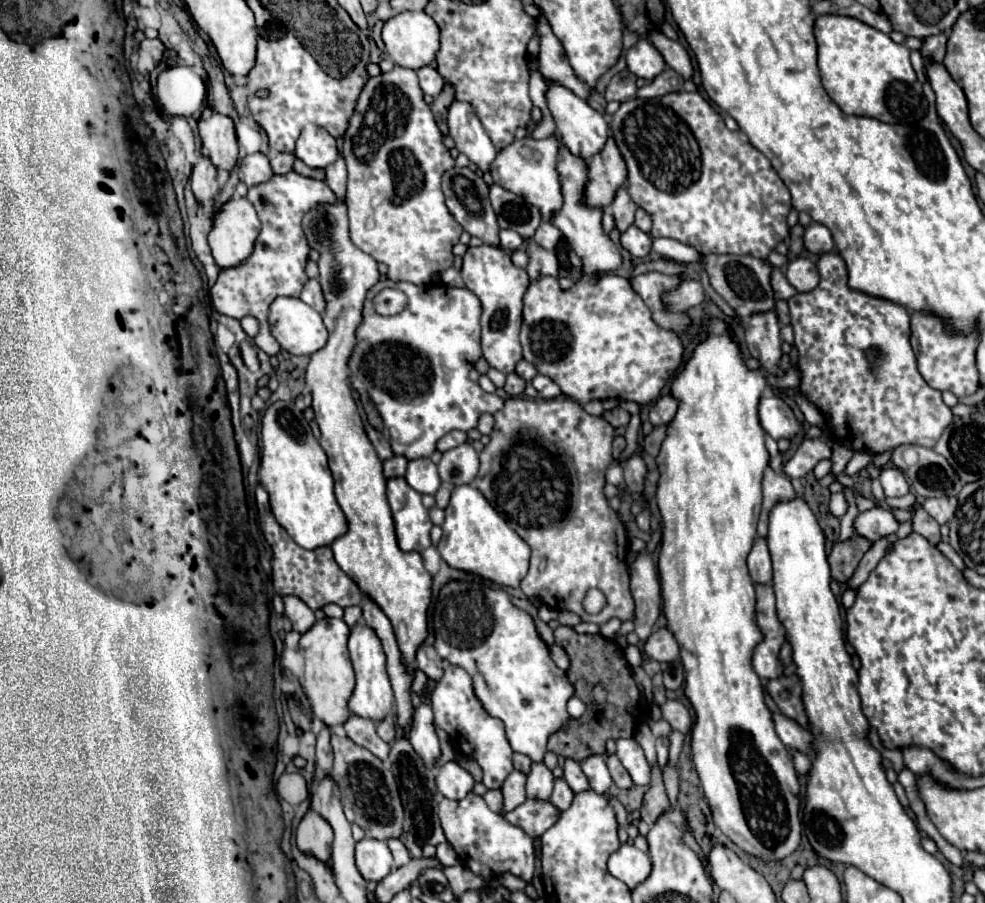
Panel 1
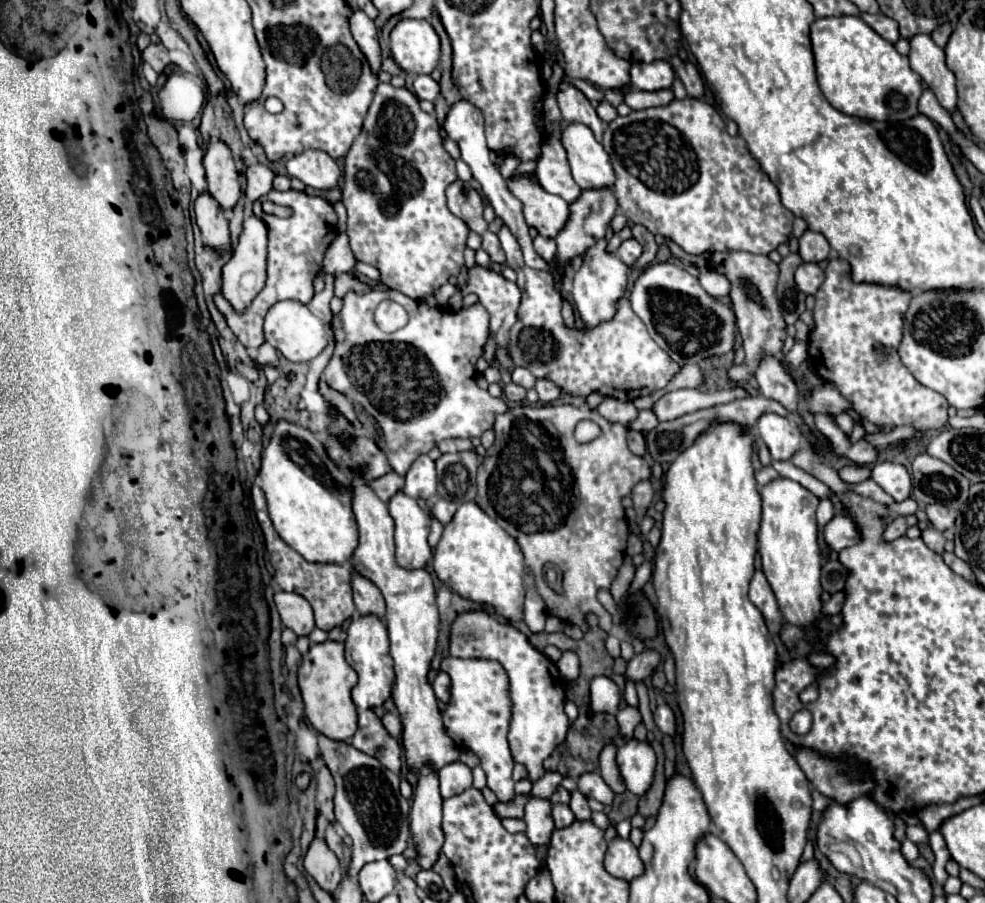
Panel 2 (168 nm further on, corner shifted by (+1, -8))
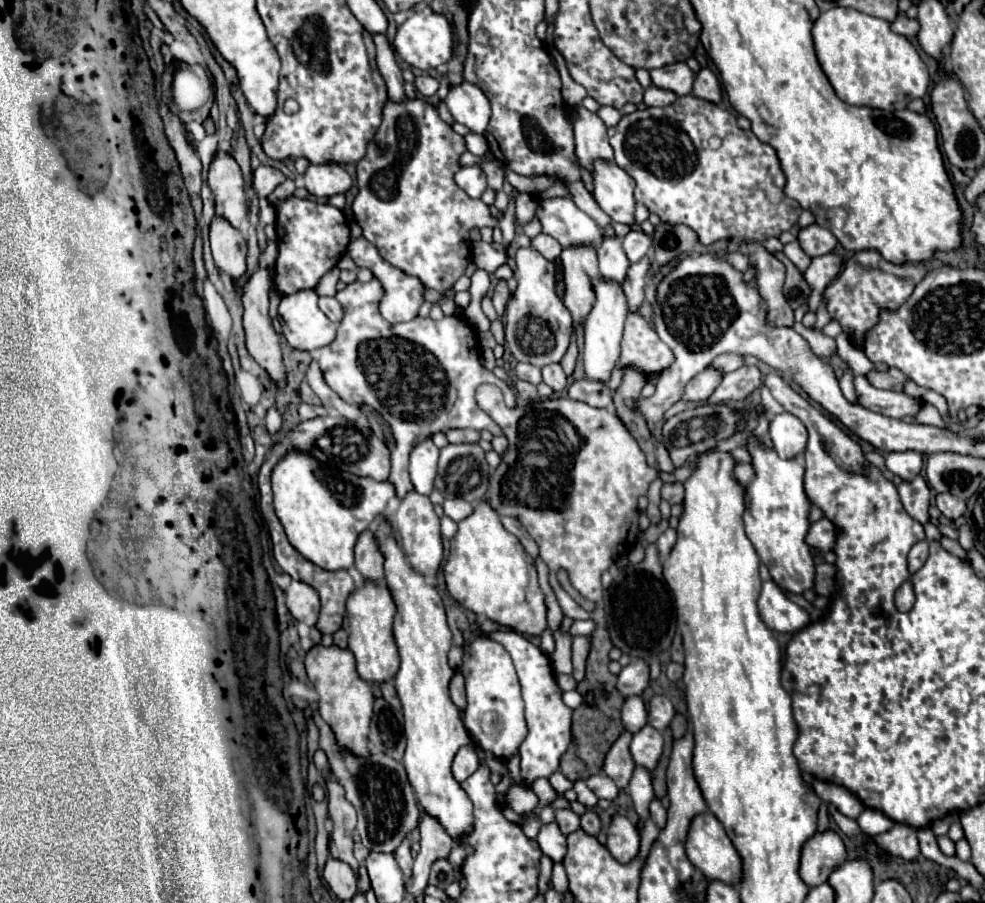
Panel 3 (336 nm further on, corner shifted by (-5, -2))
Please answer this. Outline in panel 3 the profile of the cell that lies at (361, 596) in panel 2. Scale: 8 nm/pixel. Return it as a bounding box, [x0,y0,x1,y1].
[354,530,384,580]

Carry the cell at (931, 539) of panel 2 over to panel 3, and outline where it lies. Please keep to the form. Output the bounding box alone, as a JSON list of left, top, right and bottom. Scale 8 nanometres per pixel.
[940,536,968,560]

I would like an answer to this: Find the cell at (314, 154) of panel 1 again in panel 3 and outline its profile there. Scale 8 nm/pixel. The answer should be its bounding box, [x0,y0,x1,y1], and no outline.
[304,164,352,198]

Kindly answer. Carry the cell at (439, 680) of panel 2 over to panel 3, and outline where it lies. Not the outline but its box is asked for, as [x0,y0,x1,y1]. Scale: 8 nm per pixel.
[450,672,466,710]

